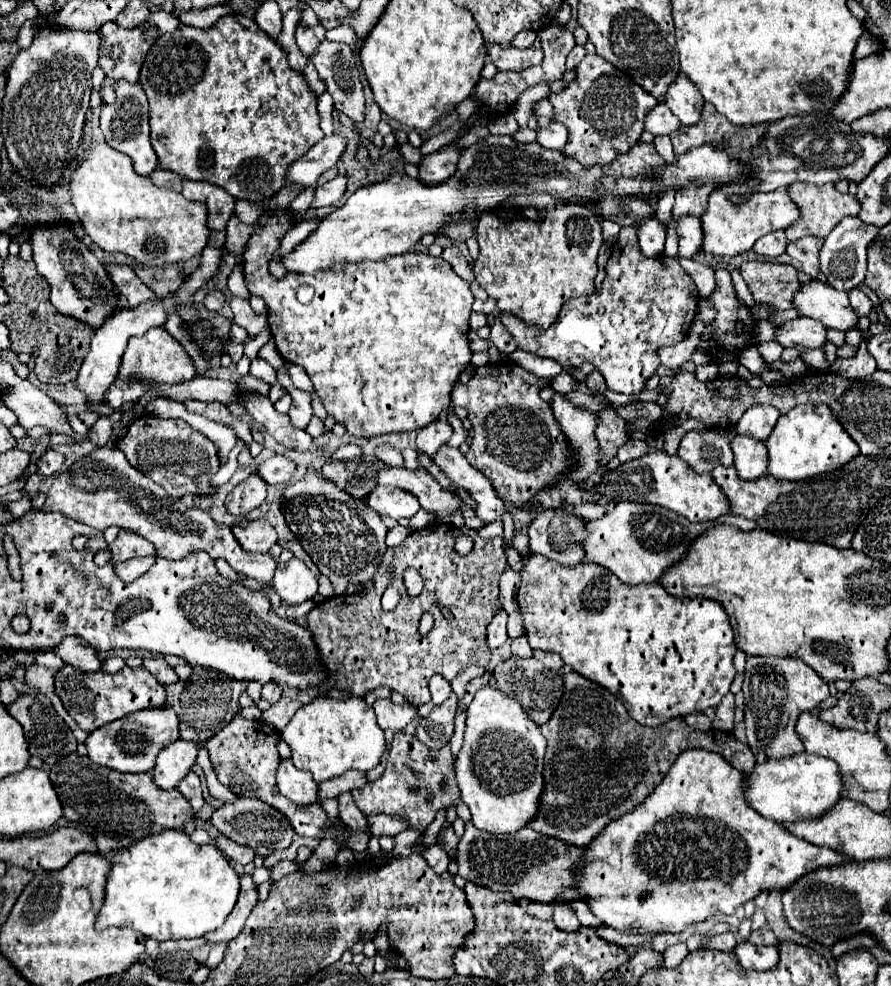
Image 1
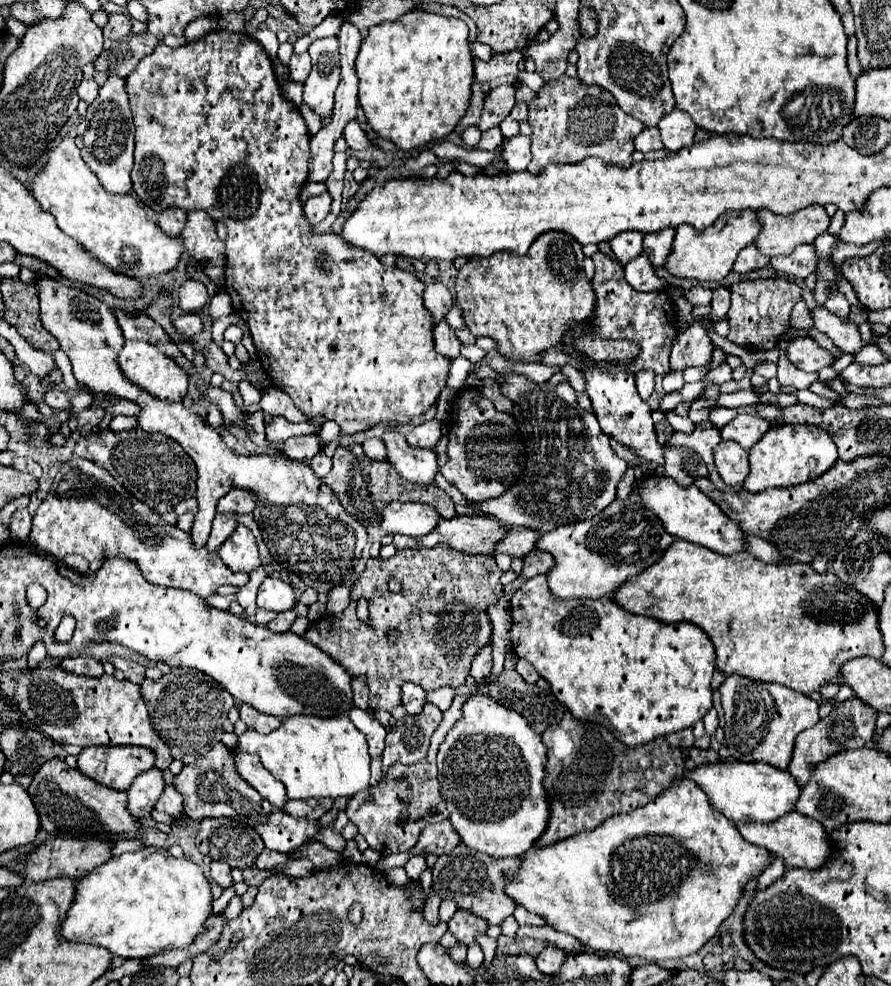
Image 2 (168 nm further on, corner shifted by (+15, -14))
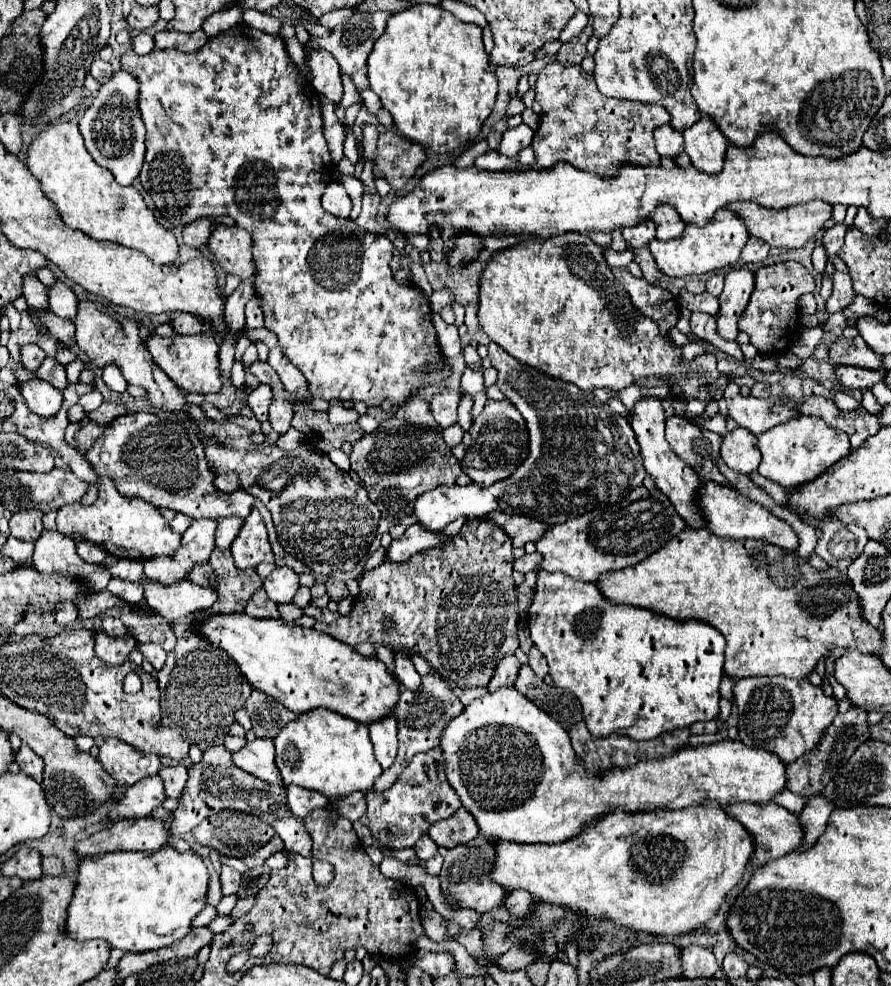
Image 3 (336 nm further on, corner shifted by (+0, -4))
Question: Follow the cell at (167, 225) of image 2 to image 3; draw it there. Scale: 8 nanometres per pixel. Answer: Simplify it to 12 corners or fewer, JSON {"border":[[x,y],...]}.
{"border":[[199,219],[183,229],[183,243],[203,247],[211,221]]}

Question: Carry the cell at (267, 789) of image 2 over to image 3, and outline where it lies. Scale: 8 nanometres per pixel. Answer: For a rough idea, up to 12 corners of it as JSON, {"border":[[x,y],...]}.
{"border":[[271,739],[247,741],[233,763],[281,785]]}

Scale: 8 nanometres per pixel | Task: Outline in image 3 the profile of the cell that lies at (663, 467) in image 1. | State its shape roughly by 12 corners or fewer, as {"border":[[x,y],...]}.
{"border":[[707,483],[699,505],[719,537],[797,551],[789,523],[737,489]]}

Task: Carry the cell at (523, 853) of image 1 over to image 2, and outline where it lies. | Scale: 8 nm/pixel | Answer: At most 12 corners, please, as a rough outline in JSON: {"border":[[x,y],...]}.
{"border":[[460,843],[434,863],[432,887],[490,925],[516,909],[504,895],[520,857]]}

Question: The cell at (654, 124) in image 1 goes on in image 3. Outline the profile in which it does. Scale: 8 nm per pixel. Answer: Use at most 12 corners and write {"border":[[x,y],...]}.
{"border":[[671,125],[655,131],[657,153],[675,159],[685,149]]}

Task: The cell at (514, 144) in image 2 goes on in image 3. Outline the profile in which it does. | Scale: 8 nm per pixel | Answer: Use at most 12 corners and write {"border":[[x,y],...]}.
{"border":[[525,123],[507,129],[497,153],[515,157],[531,145],[533,129]]}

